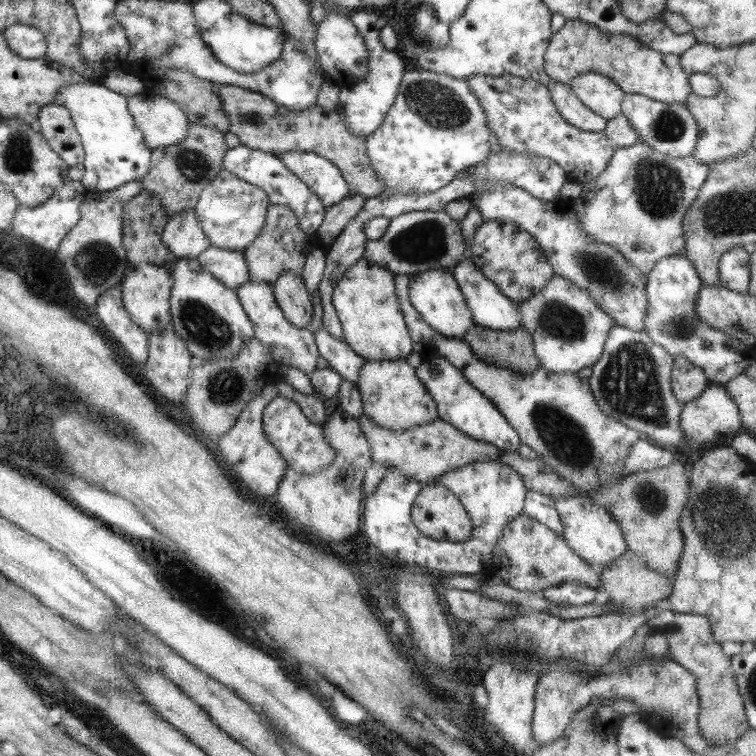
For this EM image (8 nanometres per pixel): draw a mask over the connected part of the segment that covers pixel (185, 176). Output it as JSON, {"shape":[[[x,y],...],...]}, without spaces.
{"shape":[[[189,122],[189,134],[181,144],[152,151],[150,169],[142,180],[142,189],[160,199],[160,205],[169,217],[187,209],[194,210],[204,187],[223,169],[223,160],[228,149],[224,133]]]}

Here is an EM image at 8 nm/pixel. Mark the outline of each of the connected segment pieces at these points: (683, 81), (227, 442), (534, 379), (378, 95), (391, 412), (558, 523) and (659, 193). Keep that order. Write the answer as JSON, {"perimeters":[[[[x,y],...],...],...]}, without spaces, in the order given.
{"perimeters":[[[[567,19],[561,30],[558,30],[546,49],[543,67],[546,74],[556,82],[570,85],[573,78],[586,72],[603,74],[611,78],[625,93],[643,94],[658,102],[687,104],[688,95],[692,93],[691,76],[681,69],[679,55],[652,50],[651,47],[642,46],[637,38],[627,34],[610,34],[600,30],[597,26],[582,22],[580,19]]],[[[278,379],[272,384],[266,385],[254,398],[249,400],[248,406],[239,414],[234,426],[222,435],[213,444],[218,457],[224,457],[228,466],[236,472],[236,480],[251,492],[252,496],[260,499],[268,498],[276,494],[280,482],[284,478],[287,464],[275,446],[268,442],[263,431],[263,410],[264,407],[277,396],[289,398],[300,405],[301,411],[313,423],[324,424],[327,420],[327,409],[324,398],[314,393],[312,397],[300,393],[290,384],[284,383],[283,379]]],[[[395,275],[395,293],[411,336],[413,352],[424,358],[433,355],[447,358],[452,366],[462,371],[464,378],[472,386],[475,386],[486,398],[492,401],[492,404],[504,415],[508,424],[519,434],[521,444],[527,444],[532,450],[538,452],[538,458],[541,462],[550,466],[558,476],[568,480],[581,494],[596,490],[597,487],[606,482],[621,481],[621,478],[626,475],[625,464],[628,455],[630,455],[630,449],[637,440],[643,437],[643,434],[604,414],[596,404],[596,399],[586,378],[581,379],[577,373],[550,372],[542,366],[534,370],[532,374],[520,374],[515,370],[490,365],[479,360],[463,339],[446,338],[443,334],[438,334],[432,330],[432,327],[424,322],[409,299],[411,279],[412,276],[410,275]]],[[[384,9],[381,12],[366,12],[366,10],[352,10],[348,13],[349,19],[357,26],[358,32],[364,37],[369,52],[369,73],[356,85],[344,87],[339,92],[339,112],[345,116],[345,125],[354,136],[371,135],[377,128],[382,126],[385,115],[392,108],[399,86],[403,79],[404,61],[402,57],[393,51],[386,50],[380,42],[380,29],[387,24],[384,17]]],[[[406,359],[366,361],[360,370],[357,388],[363,402],[363,414],[370,417],[376,426],[405,431],[439,418],[437,404]]],[[[528,490],[525,496],[523,513],[535,518],[556,534],[563,536],[563,524],[555,507],[555,500],[540,493]]],[[[641,140],[632,146],[620,147],[614,151],[600,177],[584,183],[578,201],[572,202],[578,213],[579,227],[590,241],[616,248],[643,274],[647,282],[647,276],[661,258],[685,254],[683,220],[688,208],[696,201],[708,174],[708,167],[698,162],[693,154],[686,158],[672,158],[654,150]]]]}

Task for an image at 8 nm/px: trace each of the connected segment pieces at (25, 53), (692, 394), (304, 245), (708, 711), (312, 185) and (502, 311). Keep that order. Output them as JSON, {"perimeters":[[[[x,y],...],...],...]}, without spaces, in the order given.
{"perimeters":[[[[13,23],[2,30],[10,50],[25,59],[42,58],[47,53],[47,42],[44,34],[36,27],[24,23]]],[[[684,356],[674,358],[671,375],[672,392],[682,405],[698,398],[710,383],[705,372]]],[[[271,205],[263,227],[260,236],[243,251],[249,268],[249,280],[266,282],[273,287],[277,278],[286,271],[301,276],[307,256],[318,247],[315,237],[299,228],[297,216],[288,206]]],[[[675,613],[670,624],[661,628],[670,645],[667,656],[690,671],[696,678],[700,710],[698,727],[703,737],[714,746],[734,742],[748,732],[744,700],[736,687],[730,658],[722,652],[721,643],[713,637],[711,624],[705,616]]],[[[300,150],[278,154],[284,166],[320,198],[325,208],[351,195],[342,172],[327,158]]],[[[470,257],[460,259],[451,269],[456,279],[466,305],[472,312],[473,321],[476,325],[485,326],[490,330],[508,332],[521,327],[521,316],[516,303],[508,298],[485,274],[471,261]]]]}

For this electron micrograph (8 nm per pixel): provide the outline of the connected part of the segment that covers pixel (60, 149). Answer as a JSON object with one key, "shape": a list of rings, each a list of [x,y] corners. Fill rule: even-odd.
{"shape":[[[56,103],[43,106],[35,127],[69,168],[83,165],[85,150],[70,111]]]}

